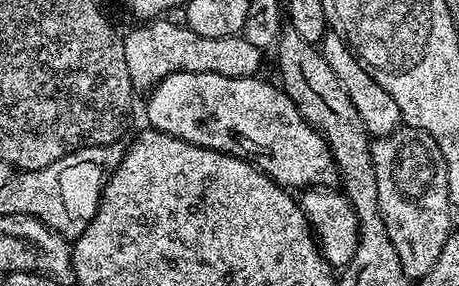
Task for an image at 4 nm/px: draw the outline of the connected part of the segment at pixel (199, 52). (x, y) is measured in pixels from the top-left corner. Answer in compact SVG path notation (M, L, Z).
M149 19L138 29L124 34L123 55L127 55L127 75L134 90L151 91L160 81L176 73L214 73L228 77L252 77L260 74L263 50L247 43L242 37L207 39L207 35L195 35L184 23L176 25L169 19Z

